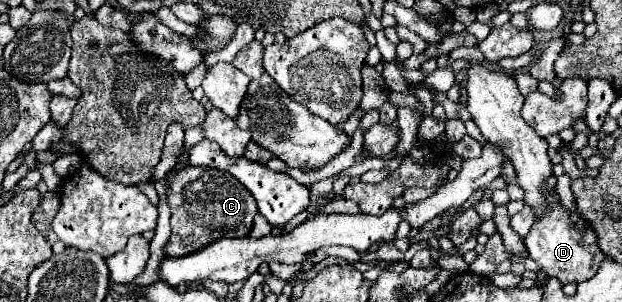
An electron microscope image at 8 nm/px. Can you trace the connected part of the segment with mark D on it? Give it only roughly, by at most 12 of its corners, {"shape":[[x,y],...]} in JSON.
{"shape":[[468,69],[468,111],[516,169],[536,221],[530,257],[562,285],[602,257],[576,231],[552,177],[546,139],[520,117],[510,75]]}

